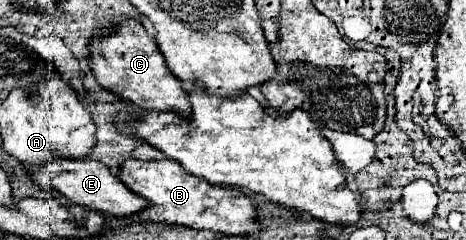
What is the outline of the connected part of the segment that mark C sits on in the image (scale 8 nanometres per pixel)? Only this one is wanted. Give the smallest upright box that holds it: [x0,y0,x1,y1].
[91,20,191,116]

